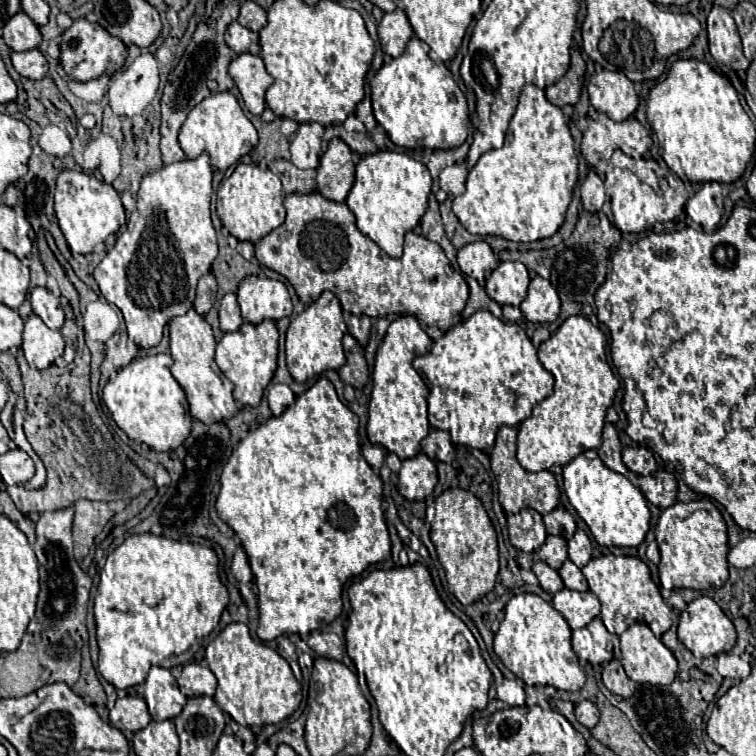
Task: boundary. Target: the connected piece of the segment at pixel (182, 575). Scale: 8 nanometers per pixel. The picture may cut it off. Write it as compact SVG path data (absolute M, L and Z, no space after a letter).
M133 534L107 556L95 596L95 620L99 672L109 684L119 690L137 686L147 678L151 666L173 668L187 664L195 656L203 638L219 624L221 612L229 603L229 594L217 574L217 566L217 554L211 548L183 544L155 534Z

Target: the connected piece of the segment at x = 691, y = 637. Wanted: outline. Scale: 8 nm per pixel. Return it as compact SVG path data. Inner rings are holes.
M699 596L681 612L679 640L697 658L709 658L729 652L737 642L737 634L723 610L711 598Z

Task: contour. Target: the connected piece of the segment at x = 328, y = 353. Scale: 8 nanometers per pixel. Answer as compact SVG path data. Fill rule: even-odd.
M323 292L311 306L307 306L289 324L285 354L287 354L287 368L291 376L303 384L325 370L341 368L345 364L345 352L341 346L345 334L347 334L347 326L343 322L339 298L333 292Z

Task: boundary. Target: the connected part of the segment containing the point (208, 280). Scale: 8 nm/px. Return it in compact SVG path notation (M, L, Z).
M209 272L209 274L205 274L205 276L199 278L197 296L195 296L193 306L195 306L195 310L197 310L201 316L205 316L205 314L209 312L209 308L213 306L215 298L217 298L217 280L215 280L215 276Z

